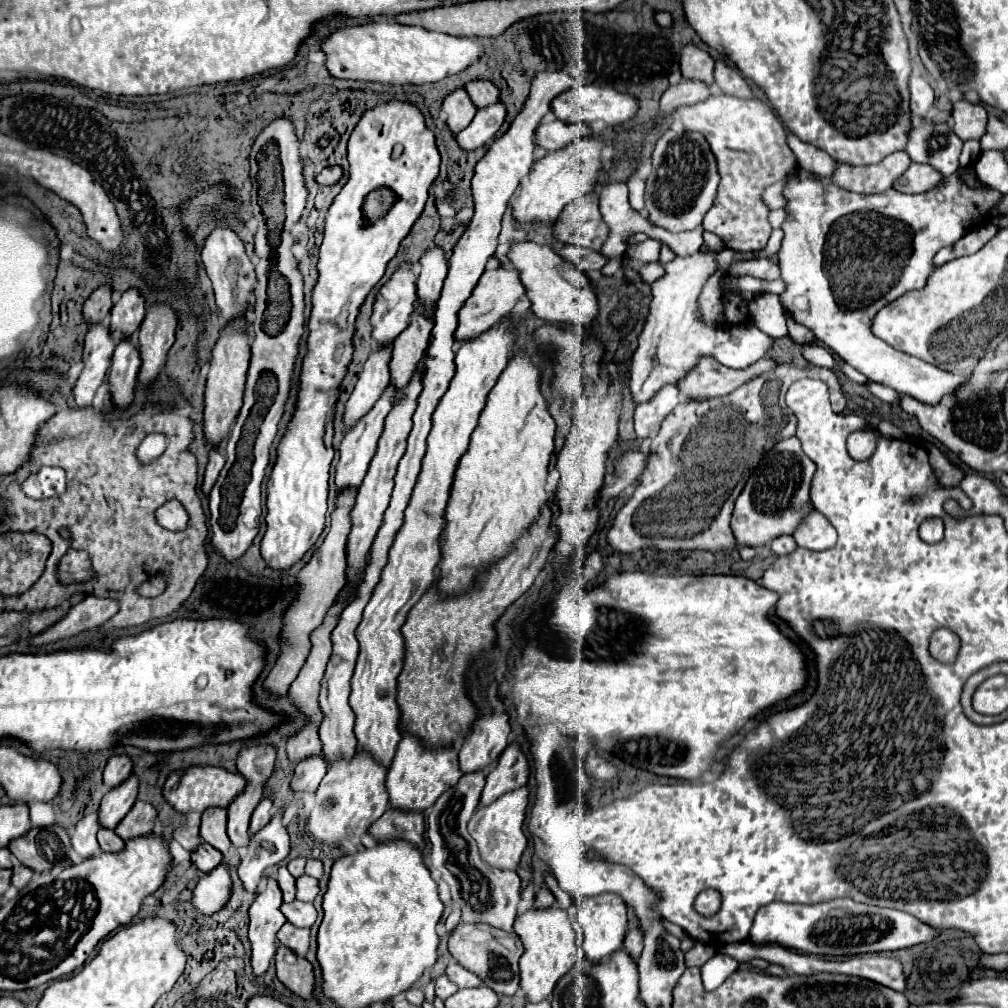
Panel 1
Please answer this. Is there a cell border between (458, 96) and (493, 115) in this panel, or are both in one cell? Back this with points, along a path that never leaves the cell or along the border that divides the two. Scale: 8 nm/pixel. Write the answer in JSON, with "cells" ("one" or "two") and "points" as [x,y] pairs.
{"cells":"two","points":[[455,135],[458,135],[462,130],[464,130],[464,128],[467,128],[470,125],[470,122],[472,122],[474,116],[476,115],[477,109]]}

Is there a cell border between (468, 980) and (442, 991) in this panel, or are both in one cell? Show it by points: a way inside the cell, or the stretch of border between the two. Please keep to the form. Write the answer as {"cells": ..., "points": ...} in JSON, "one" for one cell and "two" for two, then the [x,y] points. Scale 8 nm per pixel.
{"cells":"two","points":[[444,974],[447,976],[447,979],[450,980],[451,983],[456,984],[456,986],[458,986],[459,989]]}

